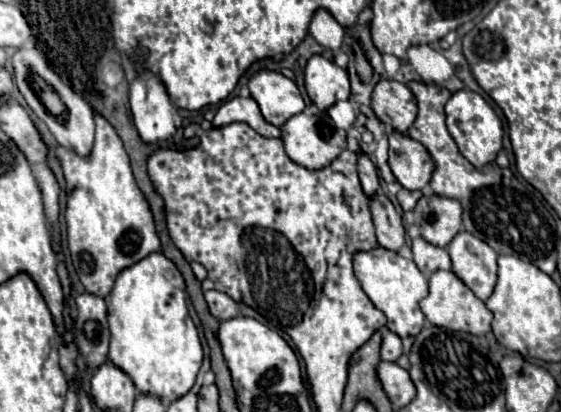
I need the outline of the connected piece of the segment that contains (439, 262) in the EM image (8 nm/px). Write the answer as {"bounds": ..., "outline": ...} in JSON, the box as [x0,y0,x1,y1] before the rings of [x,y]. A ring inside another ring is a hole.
{"bounds":[412,237,450,277],"outline":[[[416,237],[412,241],[412,253],[414,253],[414,263],[418,265],[418,269],[428,277],[430,273],[438,271],[438,269],[450,269],[450,255],[446,249],[434,247],[428,241],[424,241],[422,237]]]}

